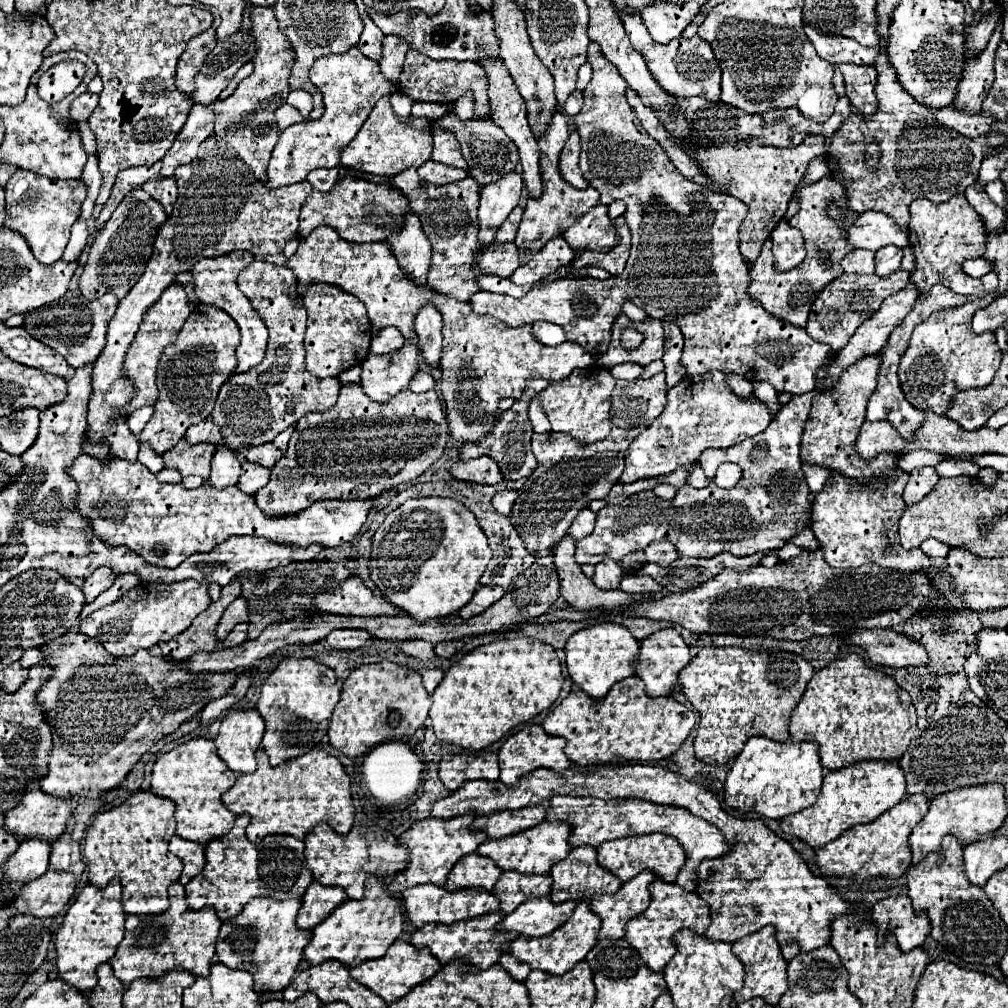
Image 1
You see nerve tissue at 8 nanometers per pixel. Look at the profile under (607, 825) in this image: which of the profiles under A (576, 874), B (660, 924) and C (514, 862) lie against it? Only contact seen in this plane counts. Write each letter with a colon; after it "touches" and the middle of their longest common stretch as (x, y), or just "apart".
A: touches (585, 844)
B: touches (682, 888)
C: touches (568, 823)

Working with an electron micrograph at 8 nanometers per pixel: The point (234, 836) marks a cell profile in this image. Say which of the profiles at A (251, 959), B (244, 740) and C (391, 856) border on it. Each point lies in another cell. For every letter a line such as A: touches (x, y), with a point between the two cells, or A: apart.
A: touches (263, 896)
B: apart
C: touches (306, 861)

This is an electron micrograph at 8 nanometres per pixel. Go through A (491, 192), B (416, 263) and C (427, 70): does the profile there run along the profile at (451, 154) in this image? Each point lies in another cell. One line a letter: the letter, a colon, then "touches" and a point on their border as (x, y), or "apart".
A: apart
B: apart
C: apart

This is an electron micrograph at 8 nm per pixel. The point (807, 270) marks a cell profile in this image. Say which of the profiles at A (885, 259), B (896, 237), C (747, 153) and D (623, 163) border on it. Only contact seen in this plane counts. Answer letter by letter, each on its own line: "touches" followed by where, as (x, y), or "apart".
A: apart
B: touches (845, 237)
C: touches (759, 251)
D: touches (762, 305)

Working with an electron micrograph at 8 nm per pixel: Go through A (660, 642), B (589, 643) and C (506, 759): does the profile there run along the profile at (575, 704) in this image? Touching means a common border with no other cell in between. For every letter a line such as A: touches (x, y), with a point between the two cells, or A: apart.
A: touches (646, 692)
B: touches (606, 692)
C: touches (564, 746)

